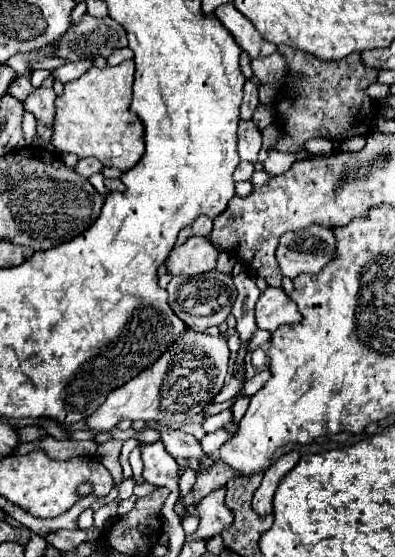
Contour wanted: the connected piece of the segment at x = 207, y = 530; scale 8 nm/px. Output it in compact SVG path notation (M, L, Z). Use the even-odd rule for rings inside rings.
M220 487L216 491L212 491L210 495L206 495L198 505L198 517L200 517L200 527L186 535L186 541L198 541L198 539L208 539L214 535L220 535L224 527L230 525L232 515L230 509L224 505L224 495L226 489Z

